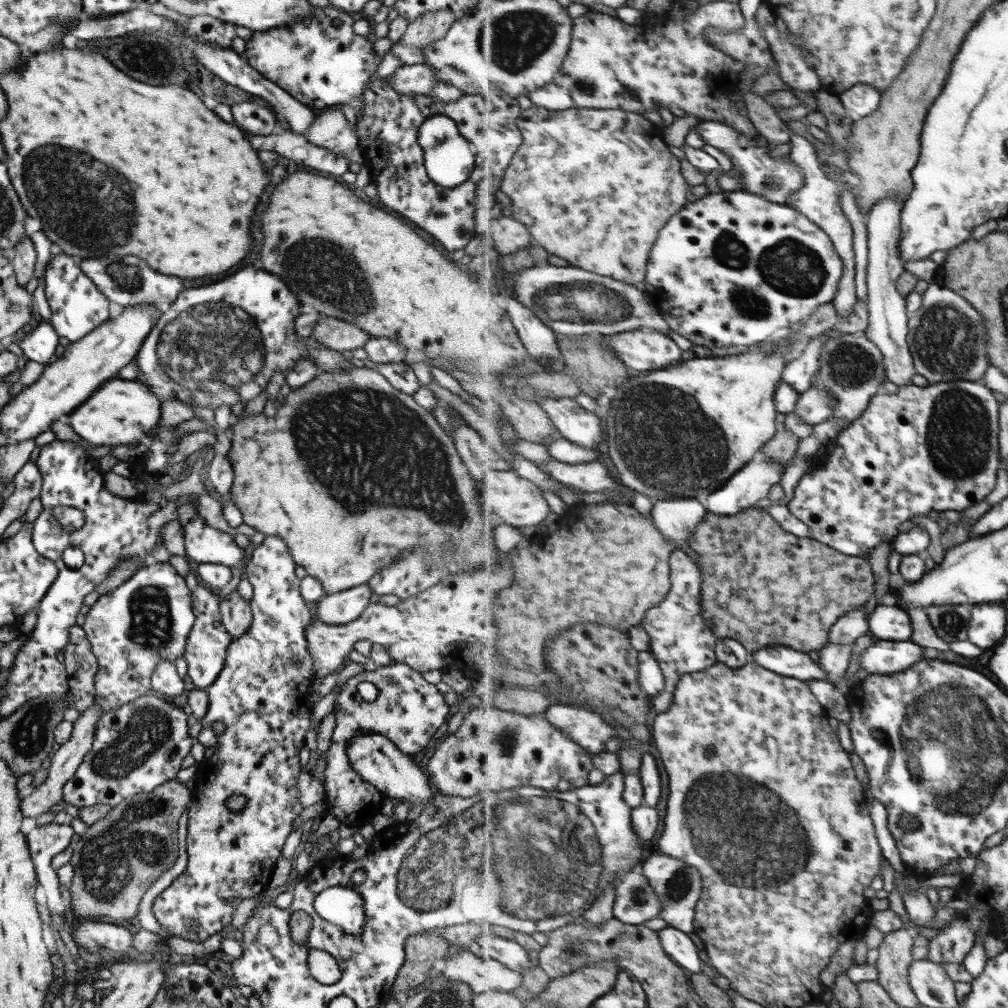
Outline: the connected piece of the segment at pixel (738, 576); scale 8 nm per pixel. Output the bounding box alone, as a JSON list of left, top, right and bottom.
[688,507,876,654]

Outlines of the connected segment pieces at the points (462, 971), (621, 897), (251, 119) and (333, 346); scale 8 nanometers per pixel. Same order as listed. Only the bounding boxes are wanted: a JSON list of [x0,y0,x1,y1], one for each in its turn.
[[441,952,523,993],[615,865,662,925],[230,99,274,136],[309,316,371,352]]

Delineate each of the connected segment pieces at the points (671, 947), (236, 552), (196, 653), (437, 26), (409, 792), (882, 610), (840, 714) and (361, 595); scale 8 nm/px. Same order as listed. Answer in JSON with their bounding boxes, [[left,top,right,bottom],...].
[[659,926,706,973],[176,503,245,568],[183,585,232,689],[398,10,457,49],[346,730,432,806],[869,603,914,641],[809,680,853,724],[310,583,372,625]]

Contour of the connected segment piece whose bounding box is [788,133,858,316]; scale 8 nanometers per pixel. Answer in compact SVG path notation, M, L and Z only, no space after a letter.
M793 133L790 143L793 148L789 155L795 163L799 164L799 167L803 168L803 173L806 175L806 185L803 186L803 190L799 190L799 194L791 196L788 204L801 211L803 215L806 215L807 218L815 222L832 238L839 256L845 262L845 274L841 280L842 287L833 304L837 309L838 316L850 316L854 312L854 306L858 298L856 290L856 252L854 249L853 226L849 219L847 219L843 208L839 205L839 196L843 192L842 184L829 180L827 174L821 170L822 165L819 164L820 160L816 149L808 136Z

